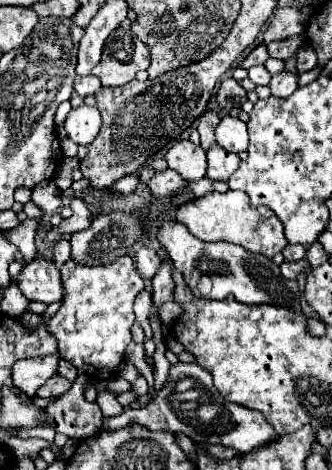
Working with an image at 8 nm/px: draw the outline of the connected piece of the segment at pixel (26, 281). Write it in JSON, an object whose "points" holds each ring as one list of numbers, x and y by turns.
{"points":[[33,260,23,266,17,276,17,286,23,296,31,302,59,302,63,300,63,284,61,276,53,264,53,260]]}

